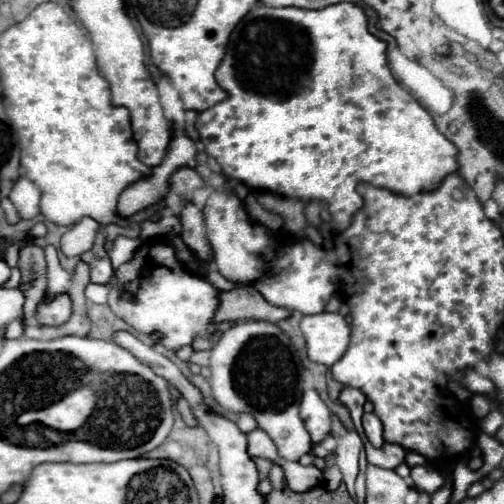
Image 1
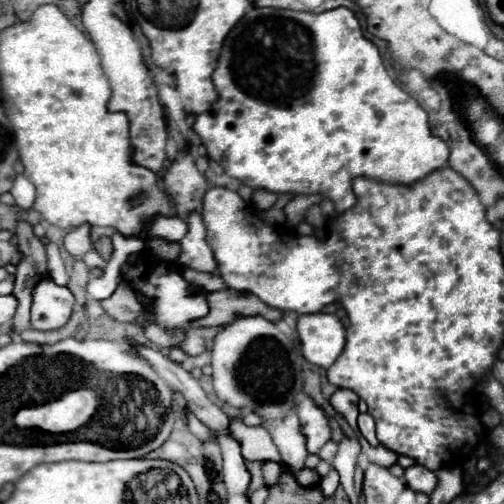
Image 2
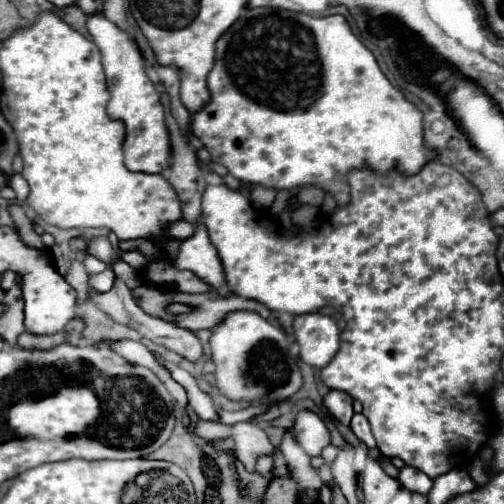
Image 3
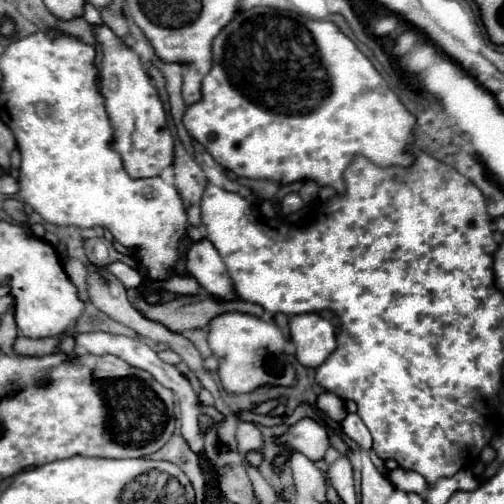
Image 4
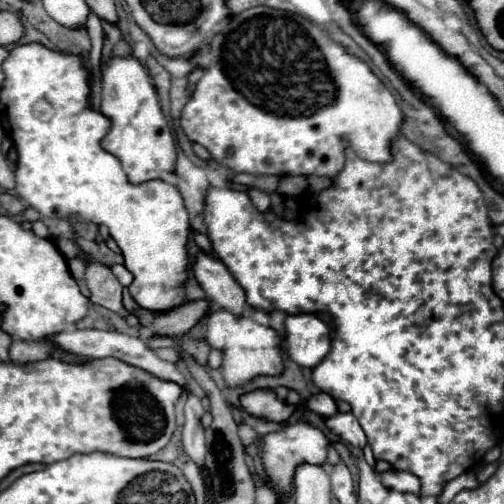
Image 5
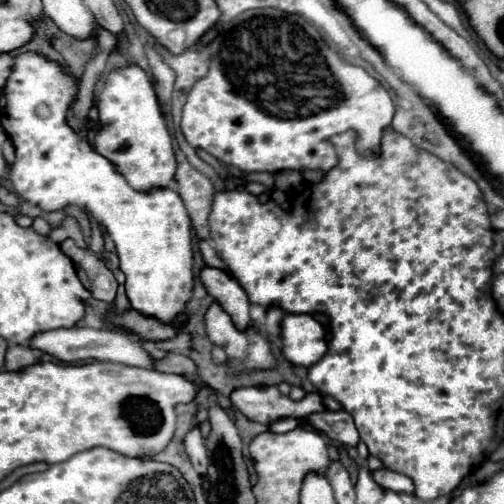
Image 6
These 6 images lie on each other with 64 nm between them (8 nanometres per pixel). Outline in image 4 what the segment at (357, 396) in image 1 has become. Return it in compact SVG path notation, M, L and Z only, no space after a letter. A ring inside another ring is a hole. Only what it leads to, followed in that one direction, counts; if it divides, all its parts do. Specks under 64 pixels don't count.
M322 392L322 394L318 396L318 400L316 400L316 406L318 406L326 416L330 416L330 418L336 420L336 422L340 422L340 420L346 416L344 402L342 402L336 394L332 394L332 392Z

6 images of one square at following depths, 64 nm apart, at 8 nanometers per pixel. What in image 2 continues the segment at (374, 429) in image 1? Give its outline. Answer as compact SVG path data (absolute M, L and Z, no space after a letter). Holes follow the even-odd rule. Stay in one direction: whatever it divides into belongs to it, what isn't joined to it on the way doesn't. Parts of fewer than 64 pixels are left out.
M370 414L358 416L358 430L370 442L370 446L378 446L378 440L376 440L376 434L374 434L374 420L372 420Z

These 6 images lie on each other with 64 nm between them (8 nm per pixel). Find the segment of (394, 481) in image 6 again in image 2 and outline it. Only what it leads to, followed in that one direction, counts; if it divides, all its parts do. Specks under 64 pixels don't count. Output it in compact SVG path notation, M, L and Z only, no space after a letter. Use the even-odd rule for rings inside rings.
M418 464L404 470L404 480L408 488L412 488L414 492L422 492L422 494L430 494L438 482L434 472L428 472L426 468L420 468Z

